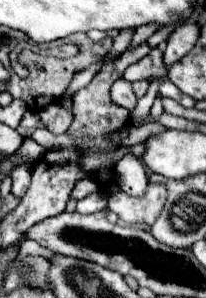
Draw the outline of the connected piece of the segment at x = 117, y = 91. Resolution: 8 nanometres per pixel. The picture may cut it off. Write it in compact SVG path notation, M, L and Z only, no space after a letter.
M118 79L112 85L112 101L128 111L132 111L136 107L136 97L132 93L132 85L126 79Z

